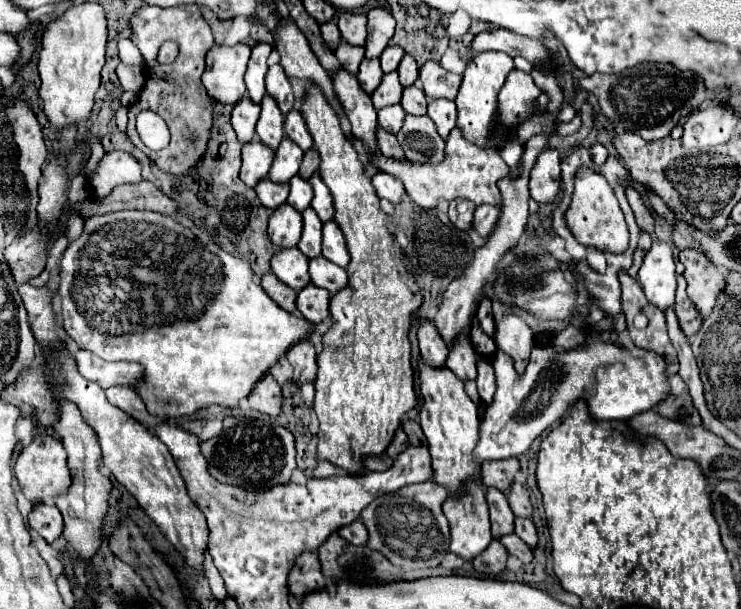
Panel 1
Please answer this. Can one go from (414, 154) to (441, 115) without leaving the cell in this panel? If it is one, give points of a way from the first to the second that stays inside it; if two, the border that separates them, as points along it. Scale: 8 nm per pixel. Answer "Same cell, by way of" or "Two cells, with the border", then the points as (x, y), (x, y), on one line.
Two cells, with the border (427, 115), (436, 124), (440, 137), (442, 137), (442, 139), (445, 140)

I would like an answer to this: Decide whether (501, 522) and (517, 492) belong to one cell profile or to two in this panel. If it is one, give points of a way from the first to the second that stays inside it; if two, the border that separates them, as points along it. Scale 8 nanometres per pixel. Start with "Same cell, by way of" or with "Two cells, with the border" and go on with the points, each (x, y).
Two cells, with the border (507, 494), (510, 507), (512, 508), (512, 511), (516, 514), (517, 518)

